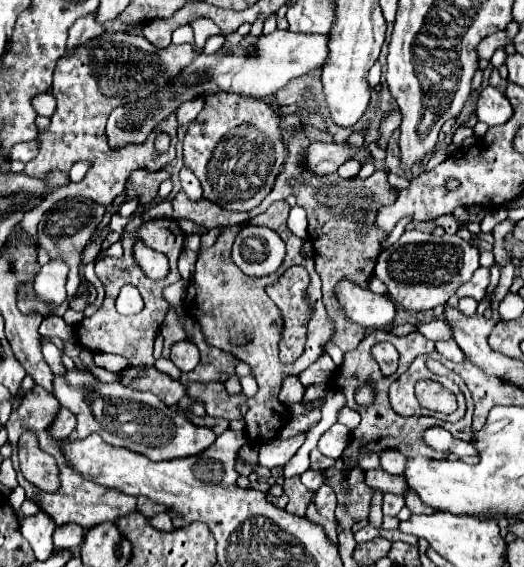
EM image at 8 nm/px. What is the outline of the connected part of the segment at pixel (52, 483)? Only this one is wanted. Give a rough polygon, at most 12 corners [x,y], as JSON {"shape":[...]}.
{"shape":[[37,435],[19,439],[23,477],[41,491],[61,487],[57,461],[39,449]]}

